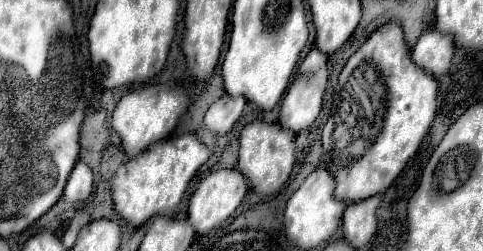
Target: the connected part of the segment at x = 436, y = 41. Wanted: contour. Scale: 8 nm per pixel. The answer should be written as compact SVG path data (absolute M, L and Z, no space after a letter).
M429 27L411 49L411 59L417 67L427 71L433 77L441 77L449 71L453 59L453 39L451 35L439 33L435 27Z

